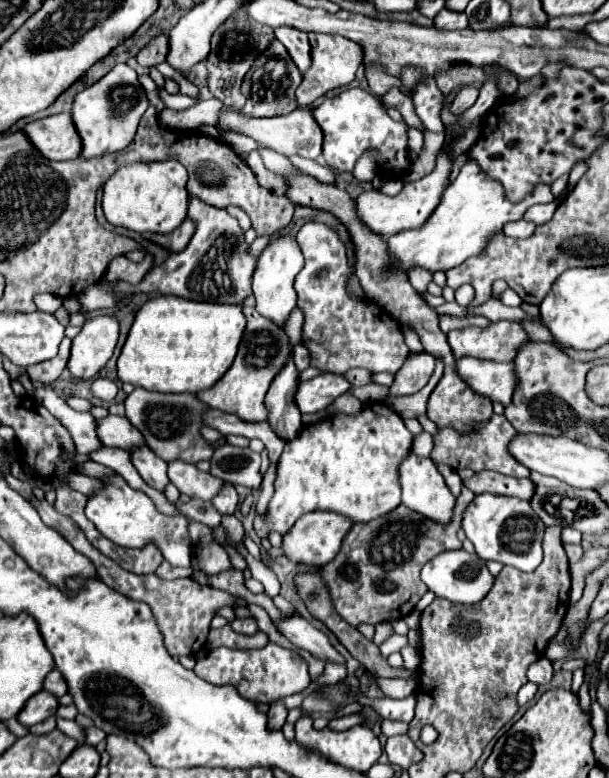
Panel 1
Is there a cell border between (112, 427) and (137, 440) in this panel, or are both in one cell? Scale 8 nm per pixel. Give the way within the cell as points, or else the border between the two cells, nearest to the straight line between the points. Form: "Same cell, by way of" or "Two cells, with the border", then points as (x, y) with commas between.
Same cell, by way of (124, 433)

